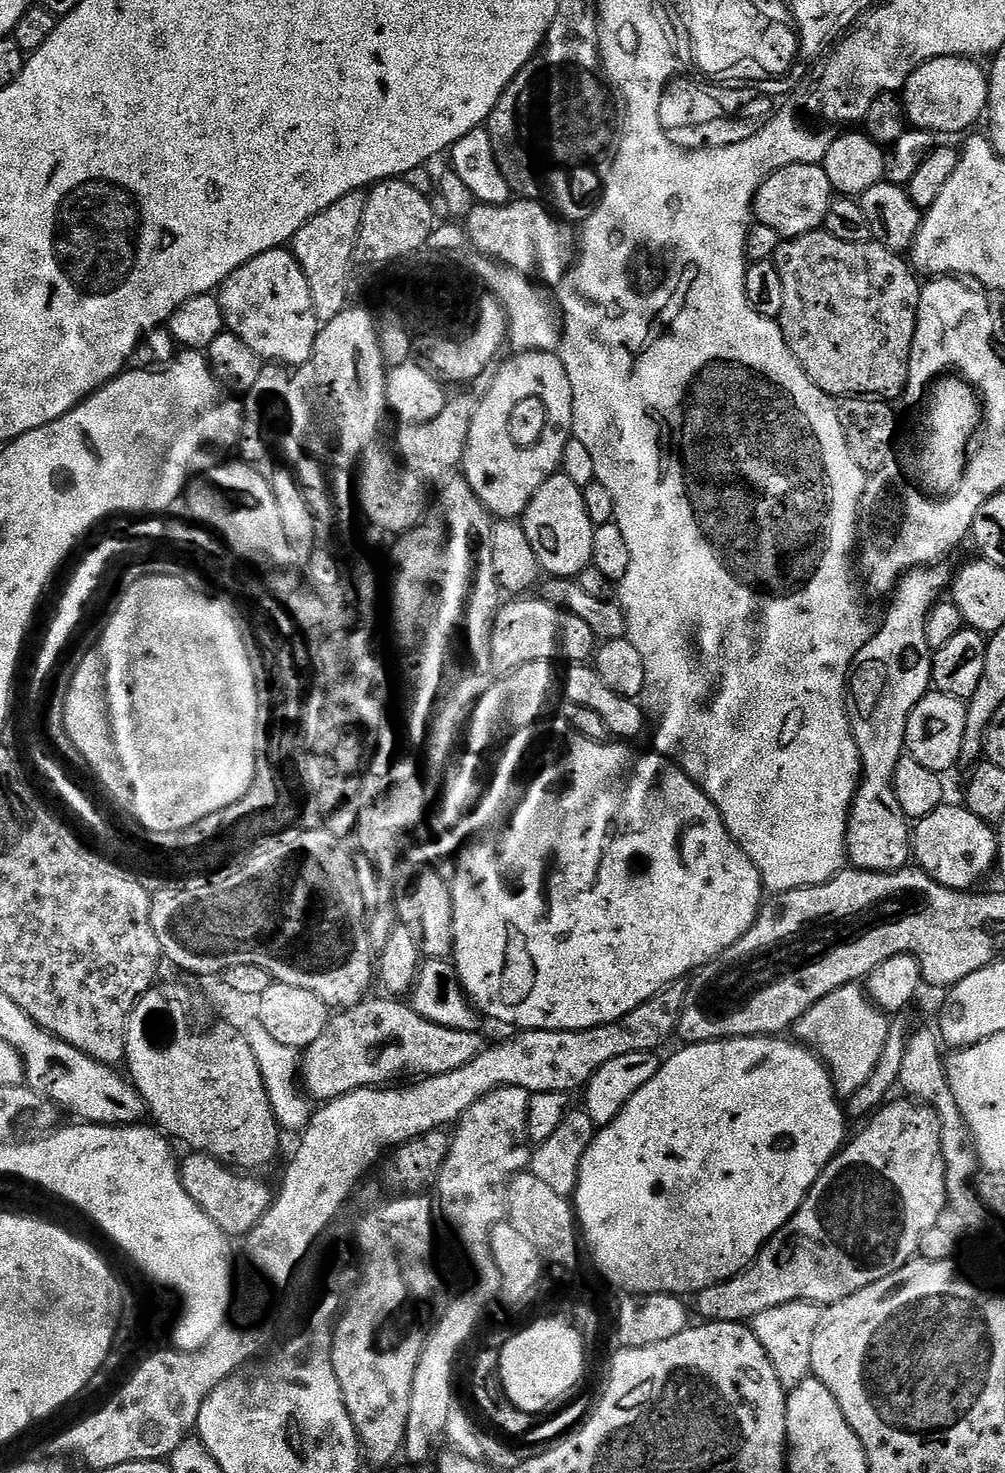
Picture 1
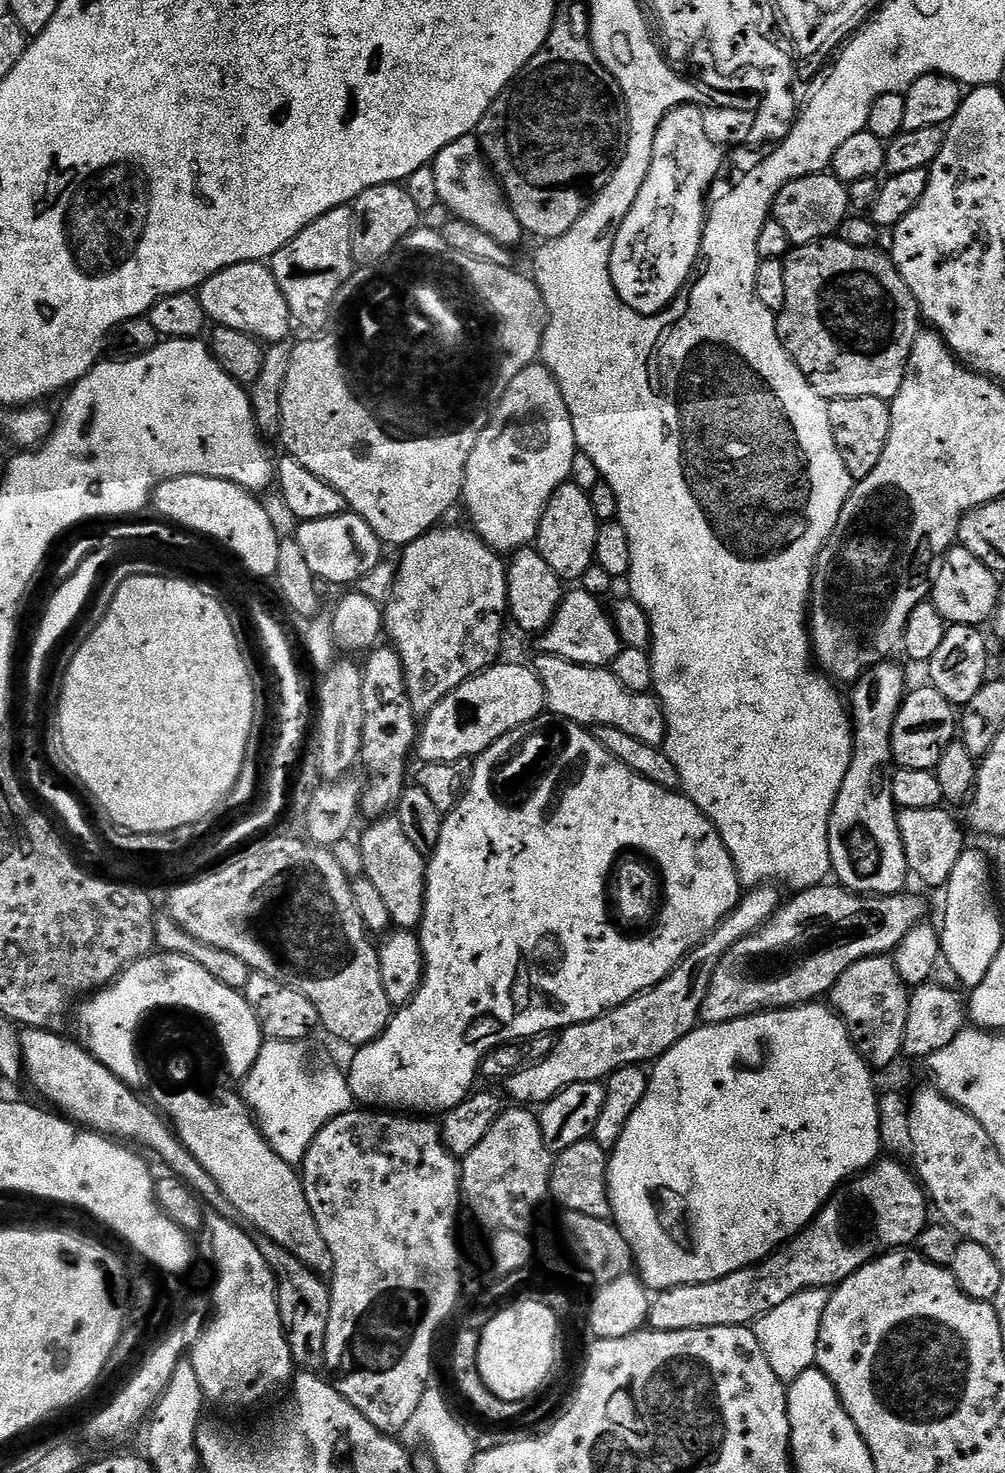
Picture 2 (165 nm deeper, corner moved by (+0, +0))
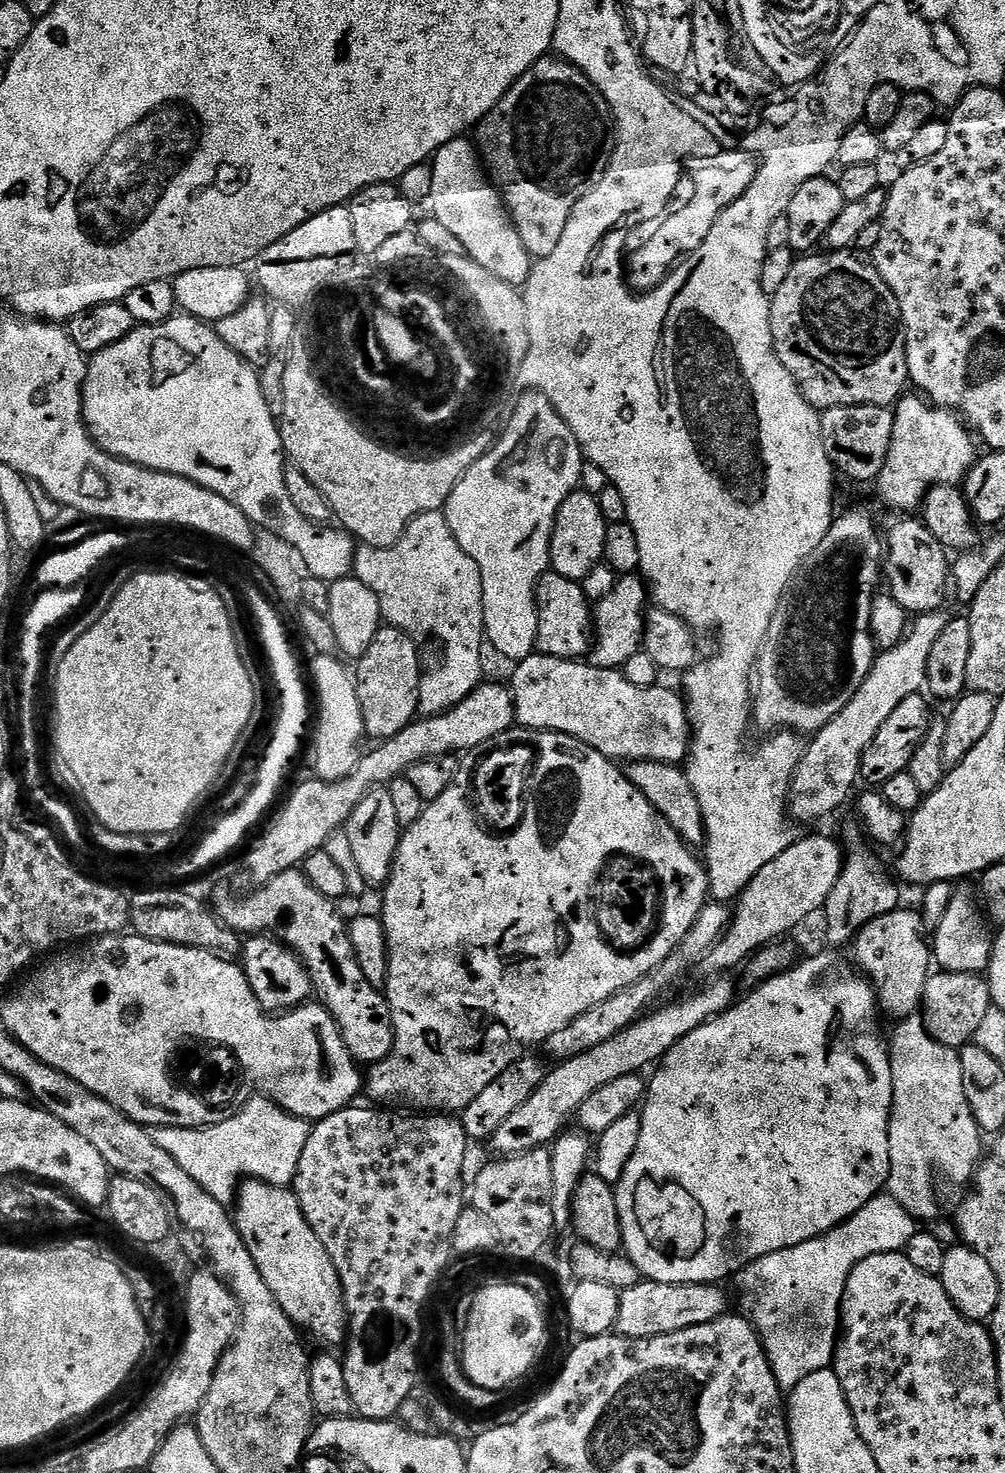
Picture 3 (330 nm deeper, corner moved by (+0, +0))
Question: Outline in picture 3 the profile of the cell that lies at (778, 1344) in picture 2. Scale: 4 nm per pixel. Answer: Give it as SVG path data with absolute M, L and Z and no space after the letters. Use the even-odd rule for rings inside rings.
M881 1194L837 1228L798 1246L766 1254L736 1273L739 1311L760 1335L781 1389L794 1389L802 1378L833 1363L841 1329L840 1303L852 1268L870 1254L903 1252L917 1228L917 1221L896 1199Z

